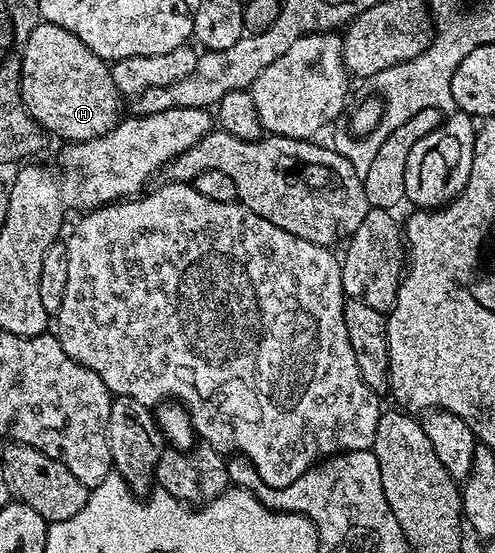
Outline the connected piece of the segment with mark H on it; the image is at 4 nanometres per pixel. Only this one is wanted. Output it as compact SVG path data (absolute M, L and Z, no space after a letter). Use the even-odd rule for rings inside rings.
M41 22L33 34L29 34L29 42L25 42L23 47L23 71L19 73L19 85L23 105L31 117L43 127L44 133L52 137L60 136L63 142L101 138L101 134L109 134L109 130L119 125L121 97L113 82L108 61L93 54L93 50L89 50L89 46L85 46L77 34L69 34L69 30L61 30L61 26Z

